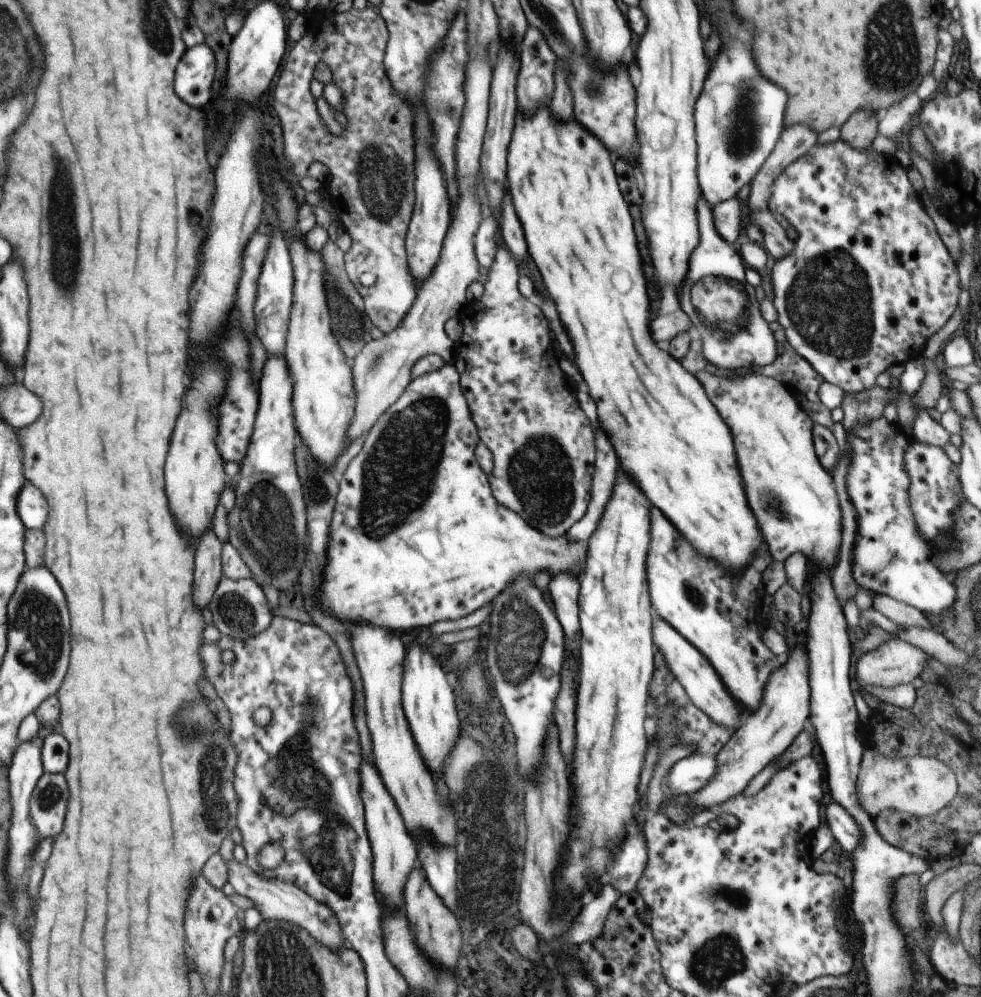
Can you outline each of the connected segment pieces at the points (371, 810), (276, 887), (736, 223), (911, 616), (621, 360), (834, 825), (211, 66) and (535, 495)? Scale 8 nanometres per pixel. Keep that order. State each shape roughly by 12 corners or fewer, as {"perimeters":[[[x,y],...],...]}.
{"perimeters":[[[374,764],[360,768],[374,884],[404,906],[416,846]],[[226,863],[264,920],[286,919],[332,950],[344,944],[326,905],[294,883]],[[736,198],[712,208],[716,232],[732,244],[744,222]],[[876,593],[871,606],[901,627],[931,628],[921,610]],[[516,116],[508,186],[620,466],[700,554],[764,544],[650,336],[608,150]],[[838,803],[826,805],[825,820],[844,851],[863,840],[859,824]],[[206,43],[187,49],[176,90],[188,106],[212,100],[216,59]],[[501,245],[450,370],[494,498],[549,537],[596,445]]]}

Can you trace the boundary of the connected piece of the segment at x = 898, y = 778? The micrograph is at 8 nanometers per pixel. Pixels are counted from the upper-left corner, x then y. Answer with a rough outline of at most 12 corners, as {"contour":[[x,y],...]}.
{"contour":[[864,749],[856,788],[873,818],[929,817],[959,791],[943,761]]}

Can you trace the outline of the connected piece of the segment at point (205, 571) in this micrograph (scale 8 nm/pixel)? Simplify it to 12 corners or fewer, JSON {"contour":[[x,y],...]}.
{"contour":[[213,528],[196,550],[196,606],[215,596],[223,544]]}

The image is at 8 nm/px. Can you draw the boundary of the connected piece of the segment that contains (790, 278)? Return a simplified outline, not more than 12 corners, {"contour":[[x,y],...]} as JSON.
{"contour":[[817,142],[767,208],[790,346],[855,395],[963,287],[894,155]]}

